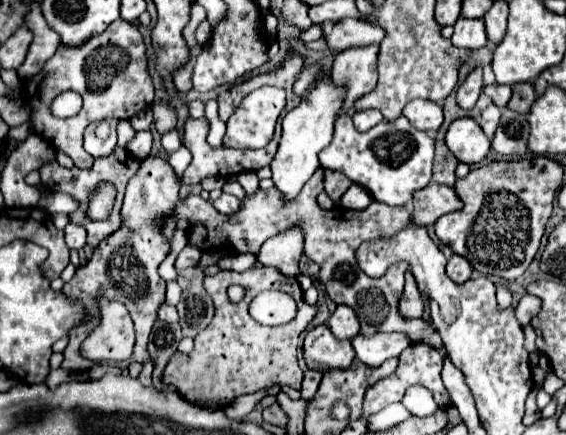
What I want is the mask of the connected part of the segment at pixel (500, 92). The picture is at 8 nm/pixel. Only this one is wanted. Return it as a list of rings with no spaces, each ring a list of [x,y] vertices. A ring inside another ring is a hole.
[[[495,83],[495,85],[487,85],[485,89],[483,89],[491,99],[493,99],[493,103],[497,105],[497,107],[507,107],[507,103],[509,103],[509,99],[511,99],[511,87],[509,85],[499,85],[499,83]]]

